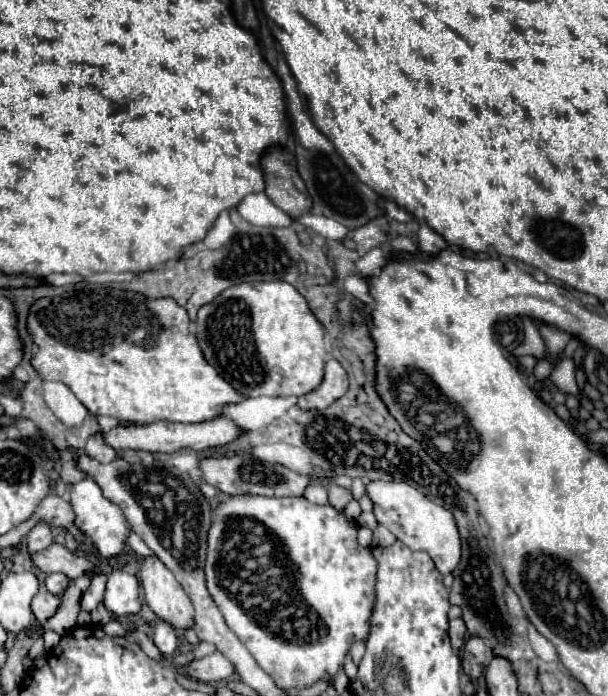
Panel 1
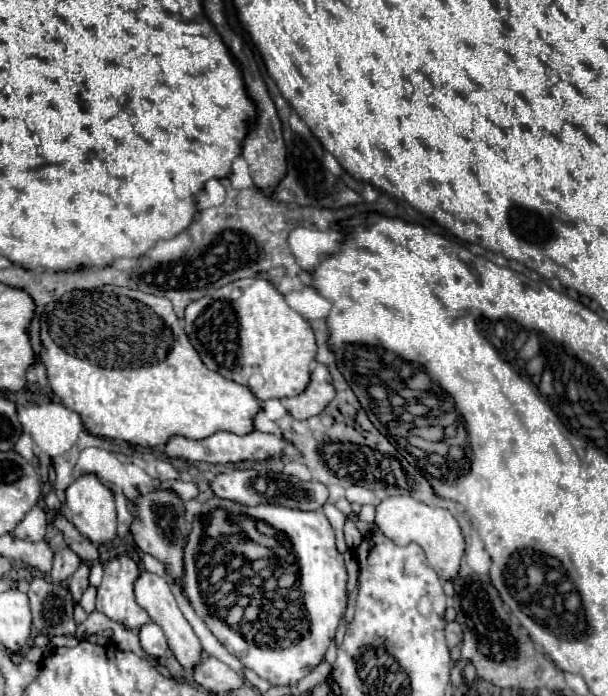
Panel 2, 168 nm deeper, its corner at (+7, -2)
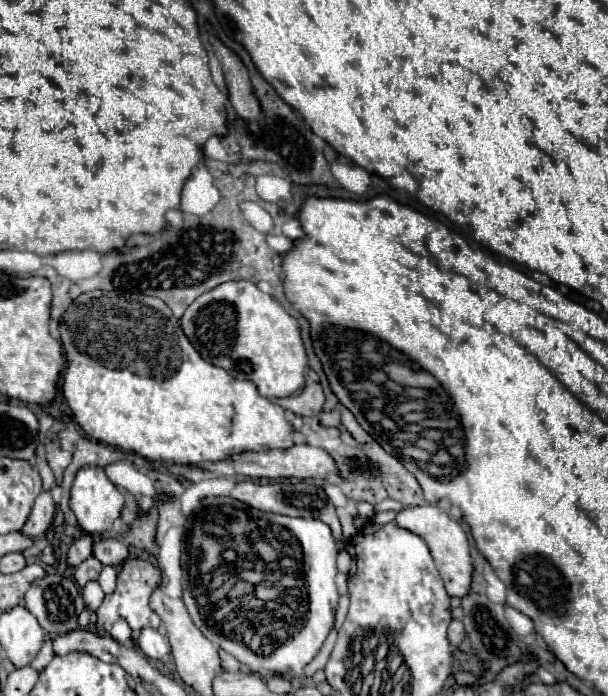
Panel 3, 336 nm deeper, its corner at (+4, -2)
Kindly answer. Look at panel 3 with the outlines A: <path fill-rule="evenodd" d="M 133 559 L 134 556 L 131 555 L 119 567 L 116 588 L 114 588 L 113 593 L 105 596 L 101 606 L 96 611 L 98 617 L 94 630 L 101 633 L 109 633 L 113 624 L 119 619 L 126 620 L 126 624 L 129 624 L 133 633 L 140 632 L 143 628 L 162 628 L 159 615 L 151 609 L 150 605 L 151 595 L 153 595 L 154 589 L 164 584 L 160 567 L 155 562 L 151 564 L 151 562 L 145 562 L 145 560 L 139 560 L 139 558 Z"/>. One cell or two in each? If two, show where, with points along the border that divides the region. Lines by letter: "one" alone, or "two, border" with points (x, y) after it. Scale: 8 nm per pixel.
A: one

